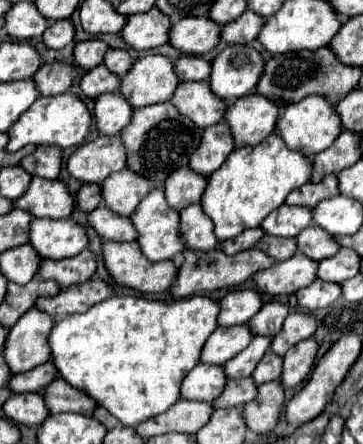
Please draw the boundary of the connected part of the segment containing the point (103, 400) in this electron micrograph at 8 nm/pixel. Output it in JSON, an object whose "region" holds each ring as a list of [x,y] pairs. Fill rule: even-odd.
{"region":[[[111,296],[99,304],[95,304],[95,308],[89,308],[83,314],[71,314],[63,320],[59,320],[55,324],[55,328],[49,334],[49,346],[53,352],[53,364],[59,368],[61,378],[65,378],[69,384],[83,388],[87,394],[95,396],[95,400],[99,404],[103,404],[113,416],[117,416],[123,424],[127,426],[137,426],[161,412],[165,412],[167,408],[171,408],[179,398],[181,398],[181,382],[183,378],[193,370],[193,366],[199,362],[201,358],[201,348],[207,342],[207,338],[213,334],[213,330],[219,326],[217,324],[217,316],[219,316],[219,302],[215,302],[209,296],[191,296],[191,298],[181,298],[181,300],[147,300],[143,296]]]}

